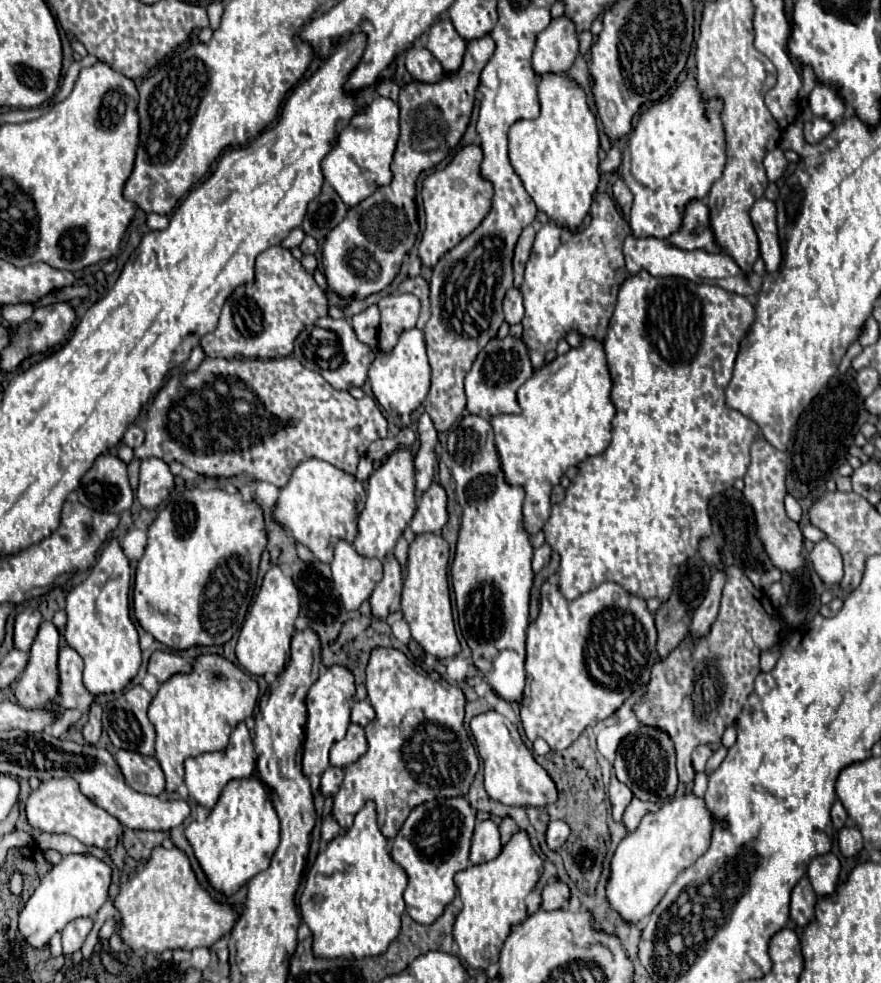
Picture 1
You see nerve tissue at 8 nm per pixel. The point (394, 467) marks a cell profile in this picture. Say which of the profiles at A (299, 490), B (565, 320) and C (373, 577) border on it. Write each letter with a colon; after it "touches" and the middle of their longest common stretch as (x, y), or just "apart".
A: touches (360, 513)
B: apart
C: touches (362, 554)

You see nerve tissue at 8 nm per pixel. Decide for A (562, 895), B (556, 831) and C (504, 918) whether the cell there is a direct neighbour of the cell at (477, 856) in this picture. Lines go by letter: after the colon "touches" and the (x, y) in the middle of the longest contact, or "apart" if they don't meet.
A: apart
B: apart
C: touches (487, 861)

